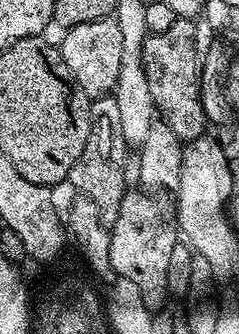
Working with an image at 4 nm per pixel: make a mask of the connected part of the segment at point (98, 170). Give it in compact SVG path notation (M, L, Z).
M115 95L97 96L91 101L92 125L90 138L86 138L86 146L82 154L74 162L67 178L69 185L73 184L79 195L90 198L94 206L102 214L106 222L115 220L118 210L122 206L126 187L123 182L123 164L126 155L124 136L120 132L120 119Z

